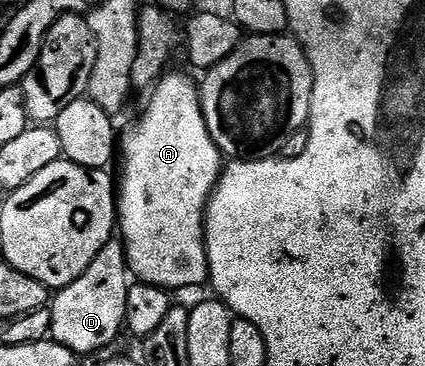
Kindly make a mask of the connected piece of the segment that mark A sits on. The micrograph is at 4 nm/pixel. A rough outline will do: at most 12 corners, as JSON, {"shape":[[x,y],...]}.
{"shape":[[168,71],[125,137],[131,276],[208,281],[222,154],[197,82]]}

